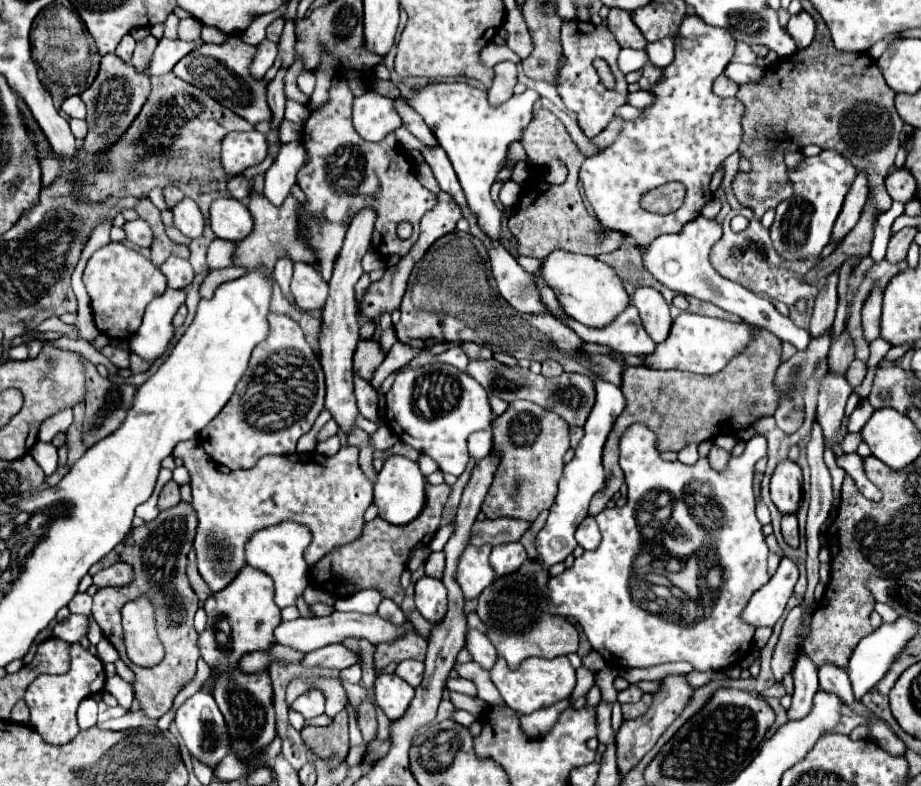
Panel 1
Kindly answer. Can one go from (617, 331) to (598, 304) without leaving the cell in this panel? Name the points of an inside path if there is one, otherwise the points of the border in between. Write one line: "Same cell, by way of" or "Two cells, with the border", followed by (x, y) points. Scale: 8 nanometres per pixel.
Two cells, with the border (565, 315), (572, 317), (575, 321), (587, 327), (601, 328), (612, 323), (613, 319), (616, 319), (617, 315), (620, 315), (630, 304)

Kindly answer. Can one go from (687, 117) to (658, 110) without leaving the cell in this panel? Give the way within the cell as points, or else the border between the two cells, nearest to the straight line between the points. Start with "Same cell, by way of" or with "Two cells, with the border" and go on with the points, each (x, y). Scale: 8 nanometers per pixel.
Same cell, by way of (679, 111)

